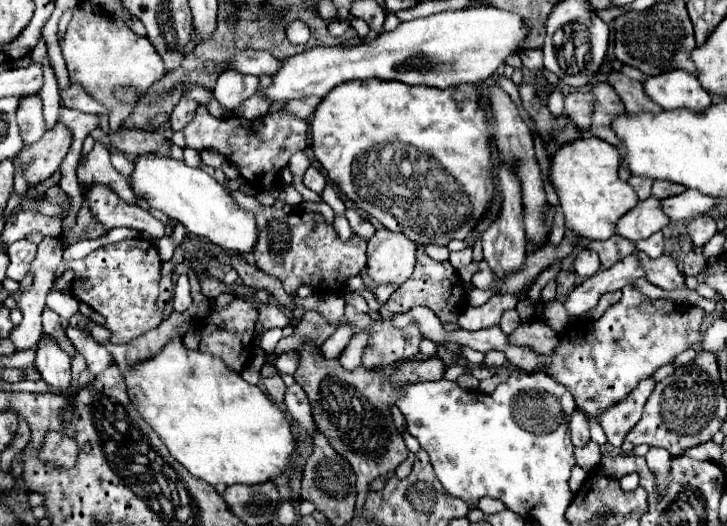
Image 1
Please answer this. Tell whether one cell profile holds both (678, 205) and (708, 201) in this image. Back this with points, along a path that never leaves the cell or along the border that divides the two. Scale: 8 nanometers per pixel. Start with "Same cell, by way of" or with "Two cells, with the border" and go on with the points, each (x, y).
Same cell, by way of (693, 202)

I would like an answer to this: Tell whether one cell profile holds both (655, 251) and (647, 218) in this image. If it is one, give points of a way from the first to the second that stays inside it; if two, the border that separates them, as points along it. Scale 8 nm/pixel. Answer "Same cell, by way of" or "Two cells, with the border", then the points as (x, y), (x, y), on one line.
Two cells, with the border (635, 243), (640, 242), (640, 240), (647, 240), (650, 236), (652, 236), (652, 234), (662, 231)

